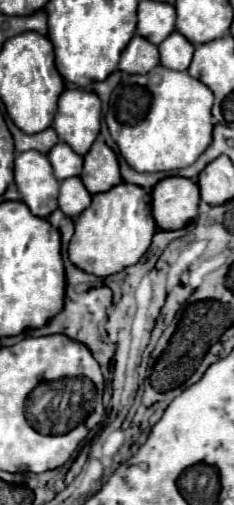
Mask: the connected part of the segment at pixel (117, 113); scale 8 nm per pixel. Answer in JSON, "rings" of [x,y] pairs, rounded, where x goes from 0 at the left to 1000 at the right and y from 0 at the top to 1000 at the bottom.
{"rings":[[[662,131],[628,147],[526,147],[517,166],[474,186],[449,242],[466,250],[483,277],[509,289],[509,301],[568,337],[714,341],[816,329],[902,285],[902,261],[910,261],[902,210],[910,210],[910,182],[842,154],[816,154],[799,143]]]}

